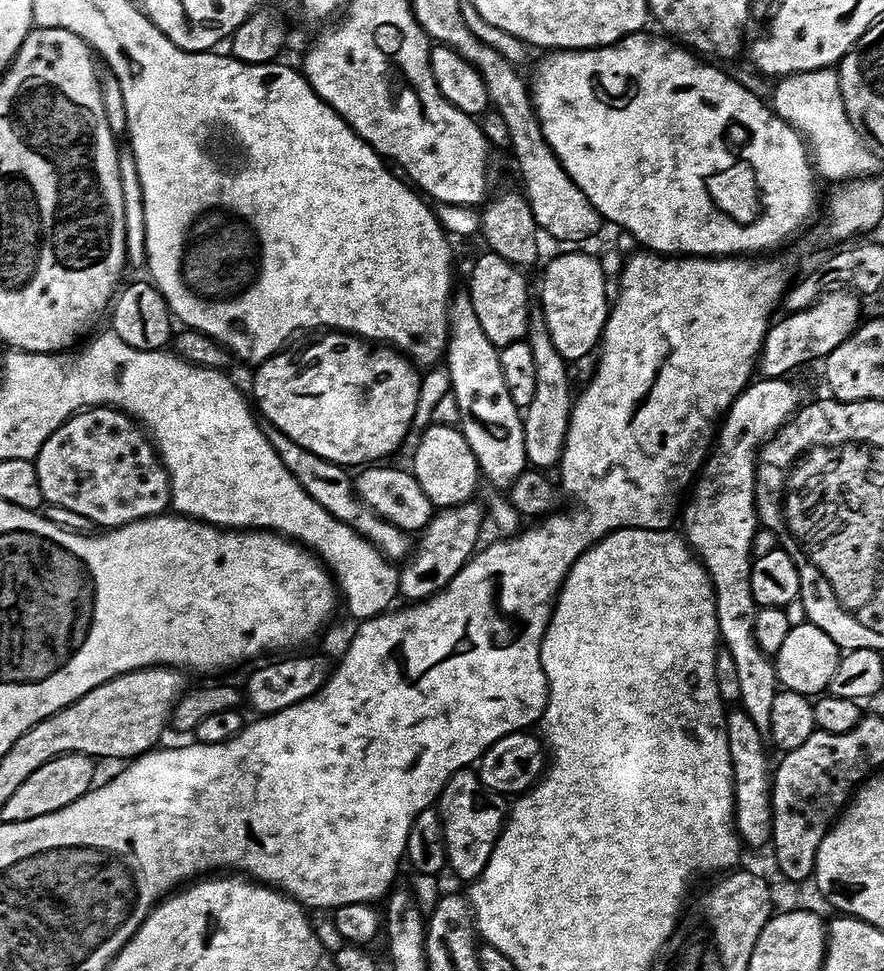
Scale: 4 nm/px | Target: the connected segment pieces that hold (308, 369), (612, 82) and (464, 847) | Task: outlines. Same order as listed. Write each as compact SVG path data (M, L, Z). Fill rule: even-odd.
M328 330L317 336L320 336L317 340L301 348L289 347L275 352L270 359L255 365L251 399L259 415L282 430L286 438L294 438L298 446L306 446L306 450L318 454L318 458L345 466L368 466L383 461L407 438L408 428L413 427L421 378L417 365L391 346L361 340L359 336L349 336L346 332Z
M641 30L601 48L561 48L545 51L541 55L544 57L536 64L536 77L530 80L530 99L550 150L554 150L566 174L570 174L578 190L590 198L601 217L607 223L609 220L617 224L617 229L635 236L637 245L645 249L670 256L738 256L764 254L779 249L776 247L786 243L811 218L816 208L818 173L805 139L776 116L772 108L765 101L763 104L746 85L739 84L734 77L715 68L720 66L701 58L671 38L655 35Z
M471 767L461 768L446 782L438 797L438 811L444 845L446 846L447 867L463 882L471 882L482 874L490 854L494 850L500 831L506 819L506 800L501 793L482 786L480 777Z

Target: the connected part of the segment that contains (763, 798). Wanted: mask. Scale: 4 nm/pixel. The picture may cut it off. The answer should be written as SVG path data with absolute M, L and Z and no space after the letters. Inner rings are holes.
M736 706L724 717L726 722L726 742L730 746L730 762L732 763L732 785L734 786L734 810L732 815L736 821L736 835L745 845L760 848L769 843L772 834L772 781L770 764L764 753L765 737L754 726L754 718L746 714L744 709Z

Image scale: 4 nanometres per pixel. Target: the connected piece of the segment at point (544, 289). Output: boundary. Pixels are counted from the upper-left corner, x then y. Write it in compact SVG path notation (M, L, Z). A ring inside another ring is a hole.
M564 252L556 256L544 268L544 277L540 280L539 311L544 313L544 325L550 334L550 342L554 342L558 354L569 362L580 360L583 356L591 357L594 349L599 345L600 335L604 332L604 323L608 317L610 307L610 292L604 281L604 268L592 256L584 252Z

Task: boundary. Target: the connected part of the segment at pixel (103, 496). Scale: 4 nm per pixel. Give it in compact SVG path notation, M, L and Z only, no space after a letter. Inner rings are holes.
M85 408L75 412L70 419L62 422L62 426L58 426L58 430L54 430L54 434L50 434L50 438L46 438L46 442L42 442L42 450L38 450L34 463L38 470L38 486L42 486L42 494L49 505L52 503L56 508L65 508L66 511L73 512L74 515L81 516L82 519L89 520L92 524L100 524L96 526L104 530L117 528L147 516L161 515L169 507L172 499L170 486L168 485L168 475L164 469L163 462L160 461L159 454L152 446L152 441L148 438L148 433L131 416L120 412L116 408Z

